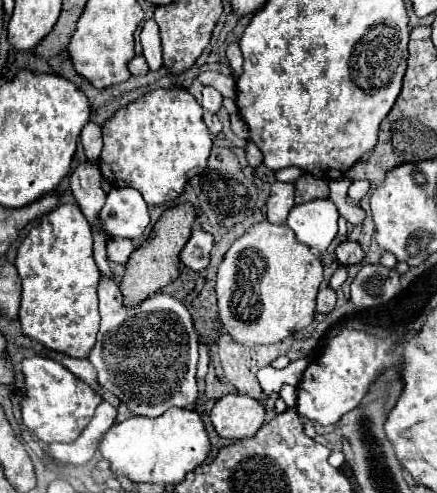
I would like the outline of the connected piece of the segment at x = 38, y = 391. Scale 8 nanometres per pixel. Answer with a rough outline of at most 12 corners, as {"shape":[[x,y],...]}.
{"shape":[[25,358],[25,426],[73,442],[103,396],[63,364]]}

